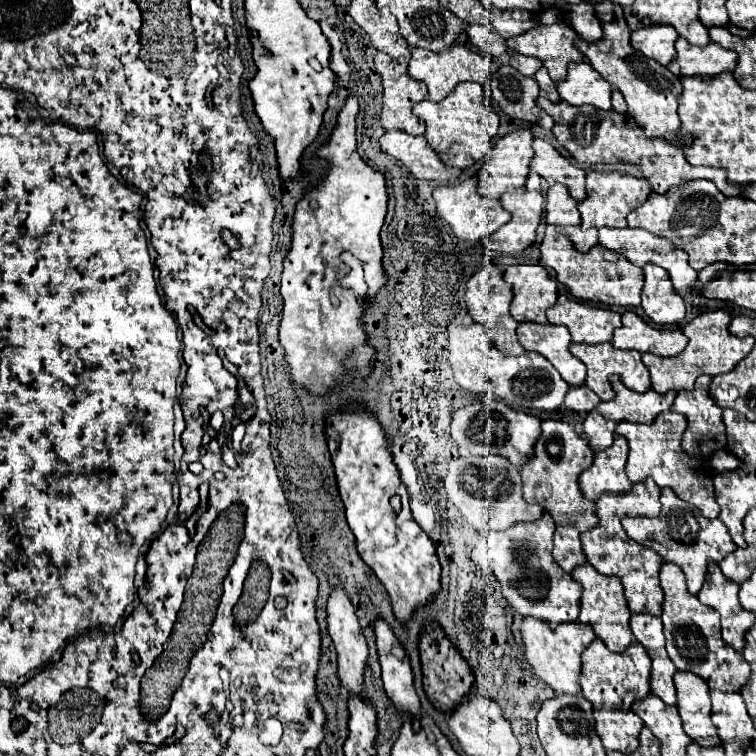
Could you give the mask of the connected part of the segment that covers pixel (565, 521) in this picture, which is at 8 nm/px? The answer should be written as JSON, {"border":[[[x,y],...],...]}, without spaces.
{"border":[[[554,419],[542,421],[542,435],[534,451],[536,451],[534,459],[528,461],[528,465],[524,465],[520,471],[524,483],[524,499],[528,503],[538,503],[546,513],[552,515],[556,523],[554,551],[552,551],[554,561],[566,573],[572,573],[578,565],[586,563],[586,557],[582,553],[580,533],[598,525],[596,505],[584,499],[578,485],[580,473],[592,465],[594,451],[588,449],[588,443],[582,441],[582,437],[568,423]]]}

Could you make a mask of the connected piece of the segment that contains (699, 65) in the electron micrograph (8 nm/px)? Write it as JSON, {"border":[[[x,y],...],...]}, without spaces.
{"border":[[[680,37],[676,41],[676,51],[676,63],[680,65],[682,75],[716,75],[722,71],[734,71],[738,63],[736,51],[724,49],[716,43],[694,47]]]}

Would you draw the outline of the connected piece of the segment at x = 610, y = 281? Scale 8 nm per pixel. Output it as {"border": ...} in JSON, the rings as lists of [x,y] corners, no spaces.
{"border":[[[554,225],[546,227],[544,241],[540,245],[540,259],[546,267],[556,271],[556,279],[568,287],[568,291],[582,301],[604,303],[604,305],[622,305],[622,307],[638,307],[640,291],[644,285],[644,273],[640,267],[620,257],[620,253],[612,253],[610,249],[596,245],[588,253],[580,253],[574,249],[572,241],[556,231]]]}

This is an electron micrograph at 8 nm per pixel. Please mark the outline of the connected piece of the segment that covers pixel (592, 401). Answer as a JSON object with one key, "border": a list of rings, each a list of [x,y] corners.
{"border":[[[586,385],[570,387],[570,391],[568,391],[566,399],[564,399],[564,405],[570,411],[576,411],[576,413],[590,413],[592,409],[596,409],[598,403],[600,403],[600,399]]]}

